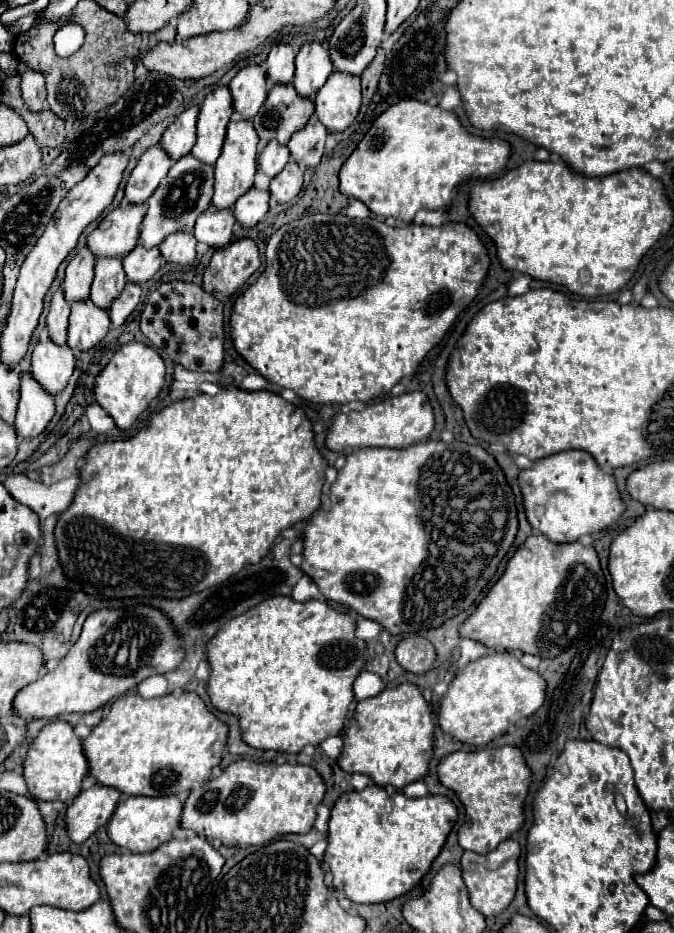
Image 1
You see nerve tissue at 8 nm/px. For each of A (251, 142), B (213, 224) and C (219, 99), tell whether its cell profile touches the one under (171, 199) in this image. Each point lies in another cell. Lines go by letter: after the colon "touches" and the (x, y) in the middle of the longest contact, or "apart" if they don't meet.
A: touches (213, 183)
B: touches (197, 217)
C: touches (201, 160)

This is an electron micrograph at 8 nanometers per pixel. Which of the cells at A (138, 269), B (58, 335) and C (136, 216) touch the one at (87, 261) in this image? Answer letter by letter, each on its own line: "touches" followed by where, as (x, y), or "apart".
A: apart
B: touches (64, 296)
C: touches (91, 251)

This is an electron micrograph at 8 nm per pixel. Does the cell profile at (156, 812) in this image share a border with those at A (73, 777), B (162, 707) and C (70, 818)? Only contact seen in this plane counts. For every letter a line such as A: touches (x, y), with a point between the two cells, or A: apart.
A: apart
B: touches (148, 796)
C: touches (113, 810)

